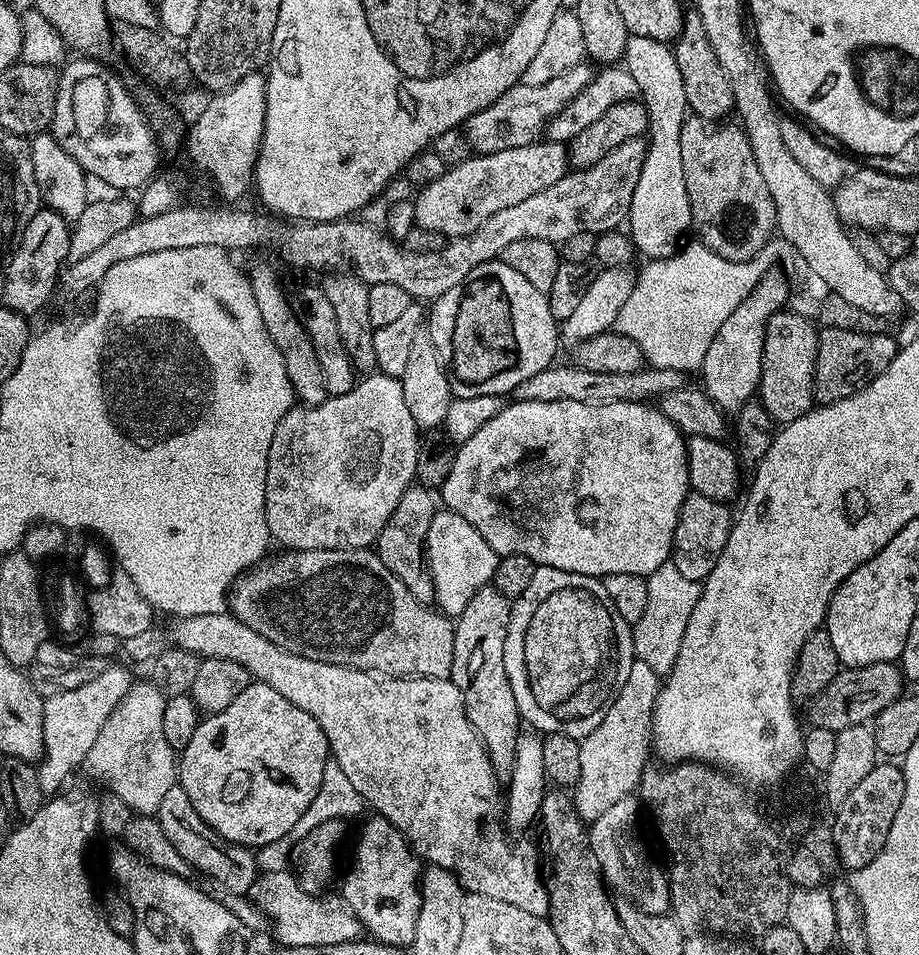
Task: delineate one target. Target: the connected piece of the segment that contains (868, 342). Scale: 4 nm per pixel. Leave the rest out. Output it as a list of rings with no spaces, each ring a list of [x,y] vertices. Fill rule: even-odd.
[[[821,327],[818,332],[818,354],[814,374],[814,396],[820,404],[833,404],[853,396],[865,384],[878,378],[890,366],[898,351],[898,344],[888,334],[862,334],[854,330]]]

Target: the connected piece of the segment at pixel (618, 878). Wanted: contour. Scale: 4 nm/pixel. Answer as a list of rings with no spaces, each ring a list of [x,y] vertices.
[[[635,795],[618,798],[618,802],[614,802],[614,806],[610,806],[596,820],[591,821],[590,827],[587,829],[588,841],[594,850],[594,858],[598,858],[598,866],[605,881],[613,889],[616,887],[623,899],[628,900],[637,908],[645,911],[646,914],[662,915],[669,911],[672,902],[672,891],[668,885],[668,874],[663,867],[659,868],[652,861],[652,856],[648,853],[648,848],[644,845],[643,838],[636,836],[635,830],[632,829],[636,824],[635,804],[638,804]]]

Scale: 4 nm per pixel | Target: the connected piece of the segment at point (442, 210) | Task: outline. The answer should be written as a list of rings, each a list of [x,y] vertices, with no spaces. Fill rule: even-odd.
[[[545,139],[544,144],[540,143],[498,150],[485,156],[476,154],[451,165],[442,178],[419,189],[420,197],[414,200],[417,225],[449,238],[465,236],[478,230],[490,214],[498,214],[498,210],[506,210],[506,206],[514,206],[530,198],[530,194],[554,186],[558,178],[570,171],[570,152],[563,143],[555,140]]]

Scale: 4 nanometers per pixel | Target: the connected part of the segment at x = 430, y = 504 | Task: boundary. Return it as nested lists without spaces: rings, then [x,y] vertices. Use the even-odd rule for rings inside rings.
[[[419,482],[413,483],[398,502],[394,514],[386,522],[386,526],[376,539],[374,551],[380,560],[418,598],[423,604],[431,605],[436,595],[436,587],[432,584],[432,574],[428,571],[426,563],[426,545],[428,543],[428,531],[434,514],[438,511],[438,500],[432,497],[433,489]]]

